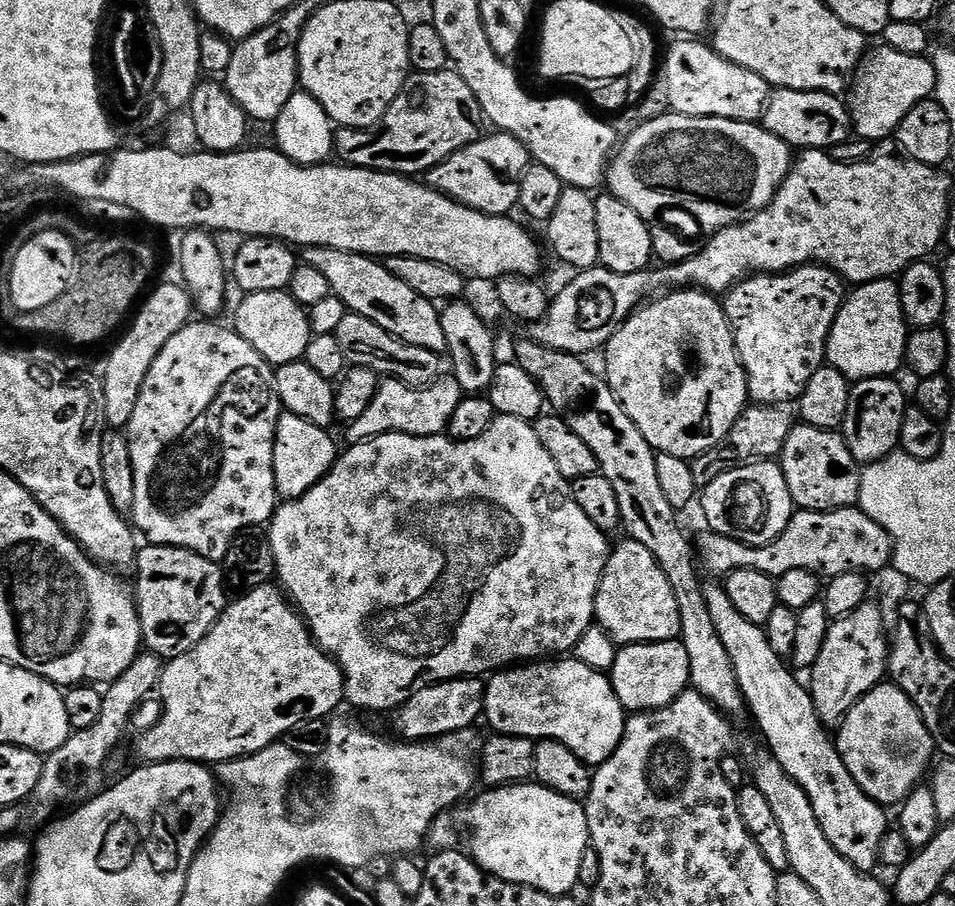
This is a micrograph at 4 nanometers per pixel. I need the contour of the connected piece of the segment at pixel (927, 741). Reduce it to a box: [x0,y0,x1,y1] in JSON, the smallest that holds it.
[834,682,934,806]

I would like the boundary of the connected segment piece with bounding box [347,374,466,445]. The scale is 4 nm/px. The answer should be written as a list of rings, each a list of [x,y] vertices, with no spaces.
[[[451,374],[441,375],[432,384],[413,386],[403,384],[401,380],[385,379],[380,385],[374,402],[370,402],[362,418],[347,425],[349,445],[360,444],[370,436],[381,436],[391,432],[401,432],[411,436],[438,436],[448,431],[450,417],[458,410],[458,402],[466,393],[460,389],[460,383]]]

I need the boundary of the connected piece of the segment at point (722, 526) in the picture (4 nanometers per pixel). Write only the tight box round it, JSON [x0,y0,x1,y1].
[698,460,794,548]

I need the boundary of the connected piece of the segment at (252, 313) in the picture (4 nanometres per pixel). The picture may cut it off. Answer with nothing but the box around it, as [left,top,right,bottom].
[234,292,312,366]

